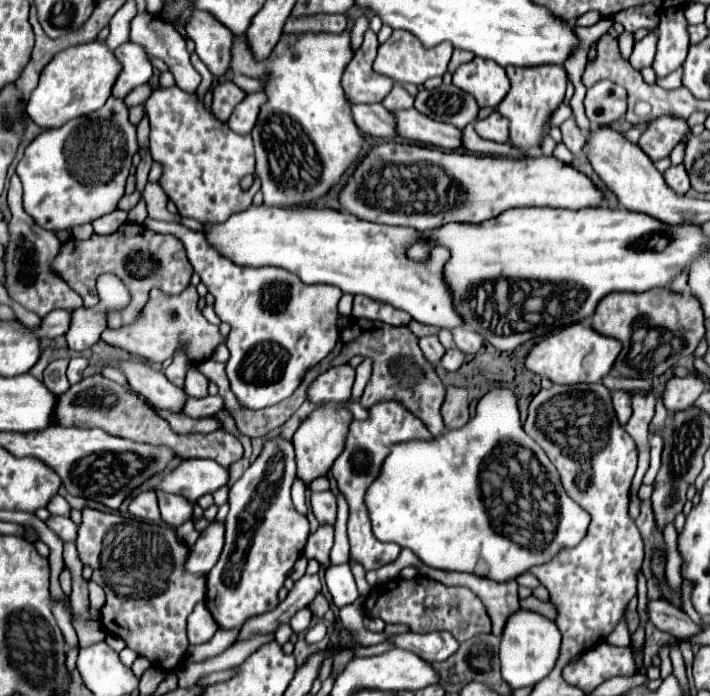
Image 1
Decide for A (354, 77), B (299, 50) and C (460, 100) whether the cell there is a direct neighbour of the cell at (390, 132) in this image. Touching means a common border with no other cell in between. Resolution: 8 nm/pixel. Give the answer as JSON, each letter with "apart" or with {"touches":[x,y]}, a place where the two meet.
{"A":{"touches":[366,103]},"B":{"touches":[355,121]},"C":"apart"}

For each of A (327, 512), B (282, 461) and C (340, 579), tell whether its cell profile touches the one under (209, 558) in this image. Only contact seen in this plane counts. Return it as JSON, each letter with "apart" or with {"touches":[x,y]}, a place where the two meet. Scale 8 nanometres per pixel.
{"A":"apart","B":{"touches":[221,550]},"C":"apart"}

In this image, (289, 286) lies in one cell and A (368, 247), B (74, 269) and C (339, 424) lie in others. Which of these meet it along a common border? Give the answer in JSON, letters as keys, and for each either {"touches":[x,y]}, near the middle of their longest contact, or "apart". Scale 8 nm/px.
{"A":{"touches":[269,265]},"B":{"touches":[177,239]},"C":"apart"}

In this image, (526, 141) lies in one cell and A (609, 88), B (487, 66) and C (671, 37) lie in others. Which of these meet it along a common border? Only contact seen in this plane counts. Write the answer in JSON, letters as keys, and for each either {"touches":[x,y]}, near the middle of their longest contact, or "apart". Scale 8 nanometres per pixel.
{"A":"apart","B":{"touches":[509,86]},"C":"apart"}

